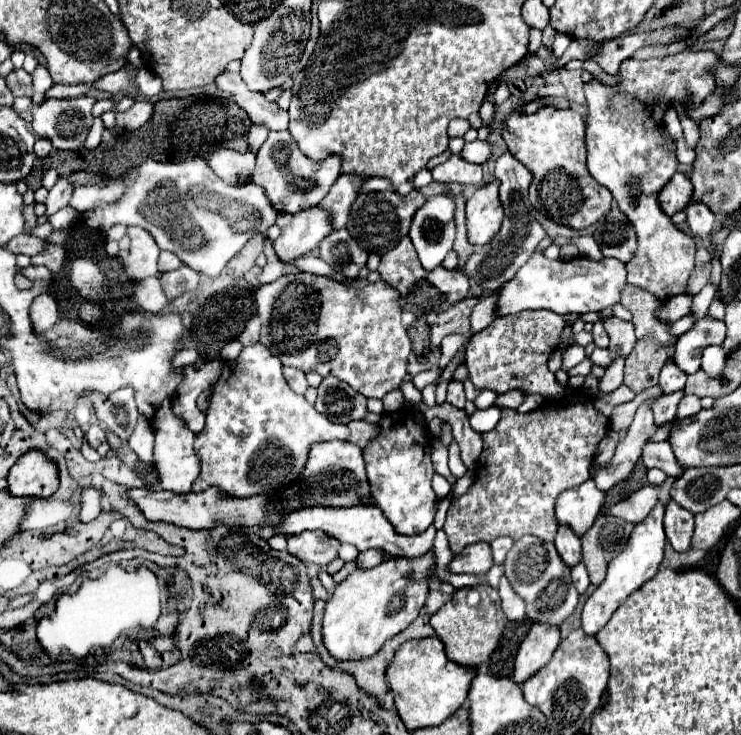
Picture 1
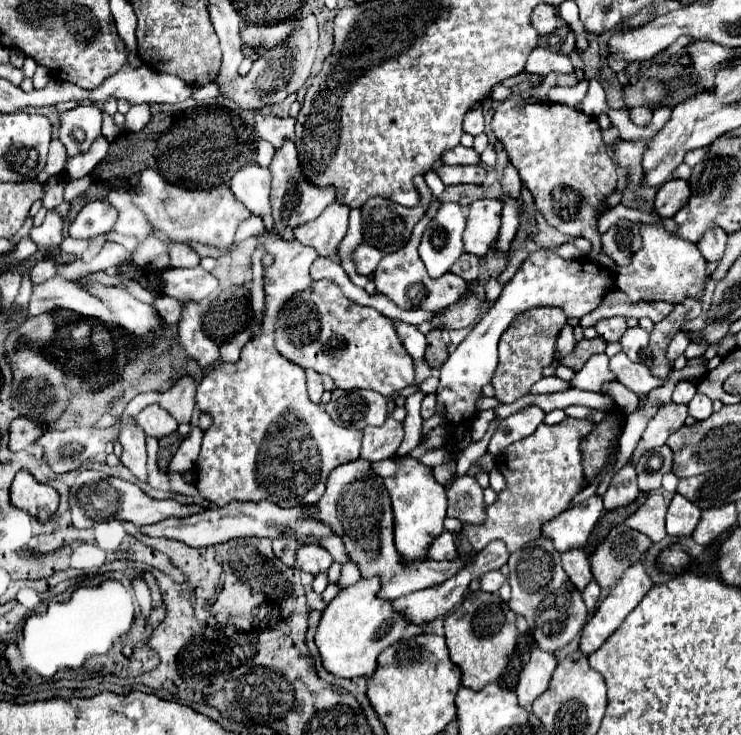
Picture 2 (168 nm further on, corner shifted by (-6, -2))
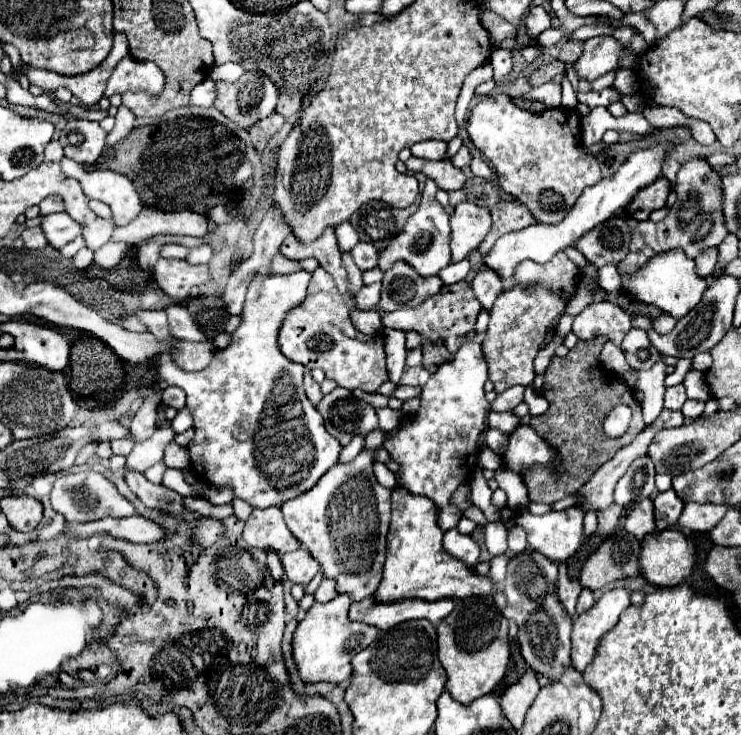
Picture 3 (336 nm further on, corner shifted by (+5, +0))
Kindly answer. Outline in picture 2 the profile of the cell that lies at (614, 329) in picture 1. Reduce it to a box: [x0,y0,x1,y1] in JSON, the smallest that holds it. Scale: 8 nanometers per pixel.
[621,327,651,361]

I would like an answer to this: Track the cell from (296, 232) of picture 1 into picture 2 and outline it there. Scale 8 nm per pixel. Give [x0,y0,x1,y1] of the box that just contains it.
[195,215,361,507]

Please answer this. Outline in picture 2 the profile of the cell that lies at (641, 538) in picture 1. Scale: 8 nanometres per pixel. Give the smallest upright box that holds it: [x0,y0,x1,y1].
[579,557,653,655]

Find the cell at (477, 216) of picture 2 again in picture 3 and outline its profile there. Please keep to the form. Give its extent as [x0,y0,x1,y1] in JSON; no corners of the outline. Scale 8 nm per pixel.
[450,201,492,263]

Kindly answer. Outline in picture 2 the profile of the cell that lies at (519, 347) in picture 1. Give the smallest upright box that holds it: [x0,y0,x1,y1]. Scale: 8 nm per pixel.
[491,307,567,403]

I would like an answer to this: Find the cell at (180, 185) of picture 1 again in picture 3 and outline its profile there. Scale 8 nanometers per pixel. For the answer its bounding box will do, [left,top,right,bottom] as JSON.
[40,213,82,249]

